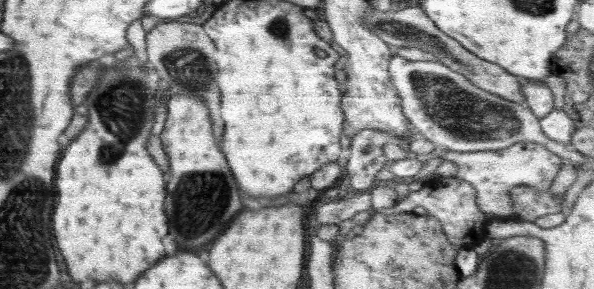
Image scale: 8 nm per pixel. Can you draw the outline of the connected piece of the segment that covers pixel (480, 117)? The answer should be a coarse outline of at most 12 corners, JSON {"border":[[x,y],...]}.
{"border":[[389,59],[401,110],[448,151],[533,142],[571,163],[525,103],[439,61]]}

